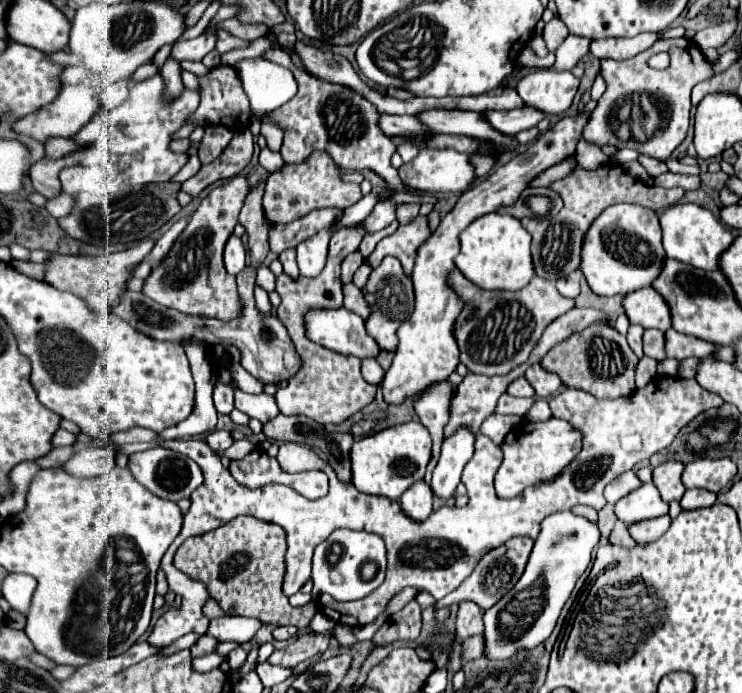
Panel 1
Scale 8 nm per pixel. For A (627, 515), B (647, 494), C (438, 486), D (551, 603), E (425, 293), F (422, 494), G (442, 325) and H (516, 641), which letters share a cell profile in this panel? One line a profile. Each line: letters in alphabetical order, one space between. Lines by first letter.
A B
C
D H
E G
F

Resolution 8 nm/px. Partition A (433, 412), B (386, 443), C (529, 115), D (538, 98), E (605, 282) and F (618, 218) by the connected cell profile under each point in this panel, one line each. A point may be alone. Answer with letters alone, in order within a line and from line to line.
A
B
C
D
E F

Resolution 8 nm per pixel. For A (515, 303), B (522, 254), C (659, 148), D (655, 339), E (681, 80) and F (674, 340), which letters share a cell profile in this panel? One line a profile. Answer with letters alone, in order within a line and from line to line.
A
B
C E
D
F

